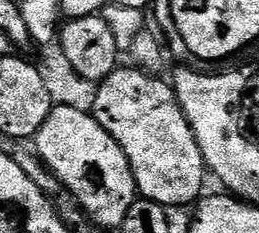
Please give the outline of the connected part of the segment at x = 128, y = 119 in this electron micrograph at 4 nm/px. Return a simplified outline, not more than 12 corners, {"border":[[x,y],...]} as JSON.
{"border":[[116,68],[91,110],[142,197],[198,203],[203,153],[174,85]]}

